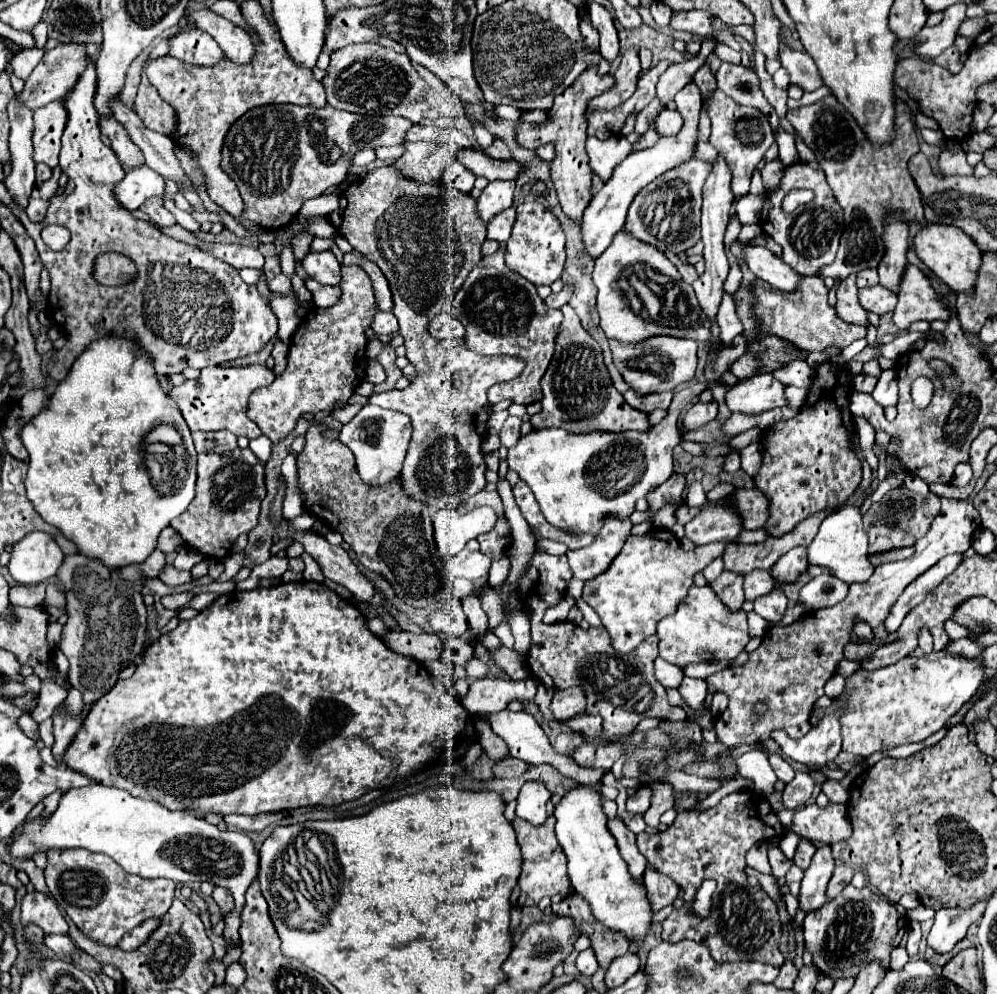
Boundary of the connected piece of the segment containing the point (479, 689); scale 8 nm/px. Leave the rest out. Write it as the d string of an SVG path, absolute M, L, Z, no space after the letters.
M481 678L475 680L469 688L467 698L461 700L469 714L479 712L499 712L511 700L519 702L533 702L537 694L537 682L531 678L507 682L501 678Z

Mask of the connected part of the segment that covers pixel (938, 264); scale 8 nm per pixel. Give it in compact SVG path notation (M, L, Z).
M929 224L921 226L915 234L915 252L923 260L923 264L941 278L943 284L949 286L951 292L955 294L973 294L975 284L977 284L977 270L981 268L981 252L977 250L975 242L971 242L969 236L965 236L959 228L955 226L939 226L939 224Z

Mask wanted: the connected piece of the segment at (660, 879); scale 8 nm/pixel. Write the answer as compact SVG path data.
M647 868L645 872L645 888L649 890L649 900L653 902L653 910L661 910L677 900L679 886L665 874L655 872L653 868Z

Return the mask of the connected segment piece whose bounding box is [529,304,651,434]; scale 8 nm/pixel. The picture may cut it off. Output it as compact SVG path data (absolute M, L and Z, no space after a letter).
M565 304L561 306L563 322L561 330L555 342L555 354L551 358L551 364L541 378L543 388L543 410L535 416L531 416L533 430L539 428L569 428L571 432L589 434L593 430L601 432L625 432L625 430L637 430L637 432L649 432L649 416L641 410L633 410L625 398L615 390L611 376L603 364L601 346L597 340L581 326L581 320L577 318L575 310Z

